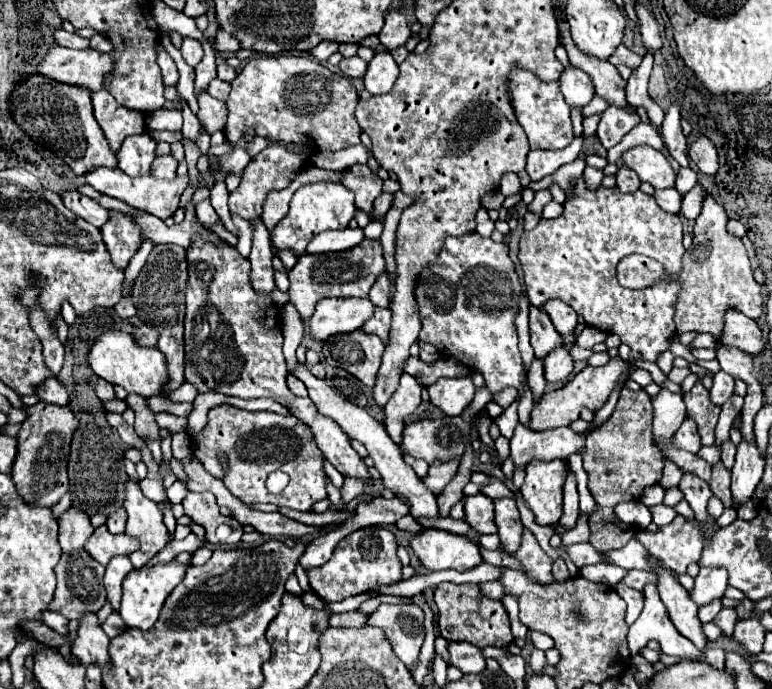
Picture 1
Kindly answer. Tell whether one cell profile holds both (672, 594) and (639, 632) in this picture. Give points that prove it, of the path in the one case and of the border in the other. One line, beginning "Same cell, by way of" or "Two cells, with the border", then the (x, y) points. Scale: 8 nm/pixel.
Two cells, with the border (656, 584), (663, 604), (667, 607), (669, 618), (671, 618), (675, 628), (685, 638), (691, 640), (700, 651), (703, 651)

